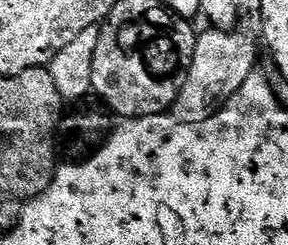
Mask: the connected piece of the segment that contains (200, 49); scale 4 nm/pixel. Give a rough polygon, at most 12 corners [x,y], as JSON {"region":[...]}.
{"region":[[197,35],[171,108],[181,123],[210,119],[255,74],[257,35]]}

